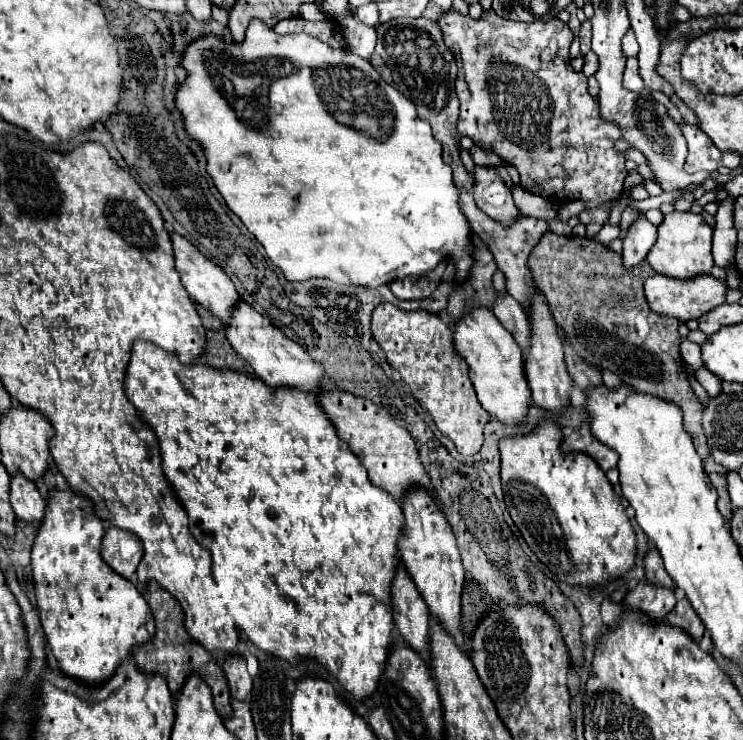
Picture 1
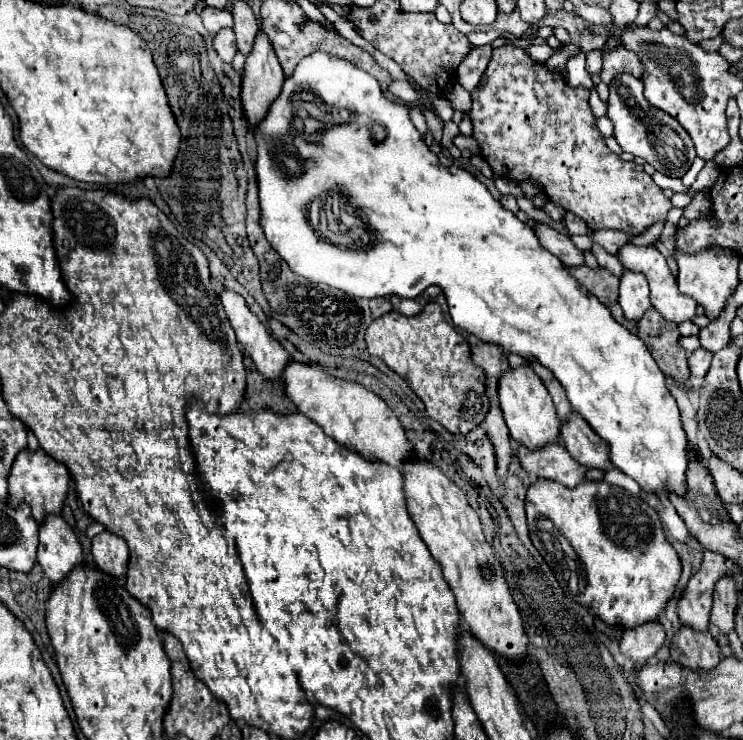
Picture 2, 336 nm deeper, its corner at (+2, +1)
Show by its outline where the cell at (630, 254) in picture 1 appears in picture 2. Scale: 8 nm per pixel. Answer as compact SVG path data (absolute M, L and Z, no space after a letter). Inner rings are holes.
M626 270L624 276L620 278L620 298L618 298L624 318L638 322L644 312L650 308L648 300L648 282L644 280L642 274Z

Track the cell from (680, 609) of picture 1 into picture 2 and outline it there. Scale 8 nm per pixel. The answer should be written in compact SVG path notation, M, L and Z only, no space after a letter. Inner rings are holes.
M682 626L672 638L672 662L690 670L712 670L720 664L720 648L708 632Z

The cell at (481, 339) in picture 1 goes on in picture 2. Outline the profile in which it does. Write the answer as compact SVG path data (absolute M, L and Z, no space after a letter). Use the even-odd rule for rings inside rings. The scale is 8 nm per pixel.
M510 368L500 378L500 406L504 412L506 426L514 442L524 444L528 450L540 450L550 442L560 440L560 418L556 416L556 408L544 382L532 372L532 368Z

